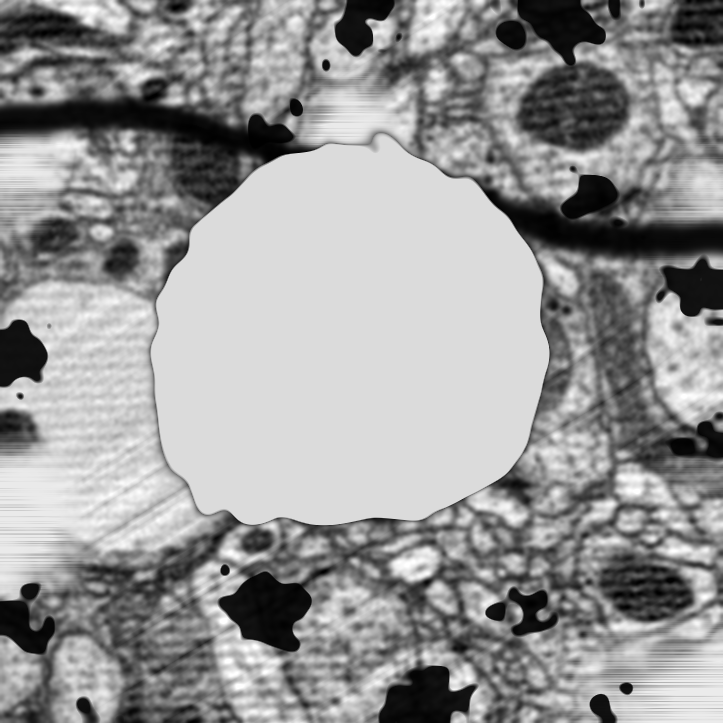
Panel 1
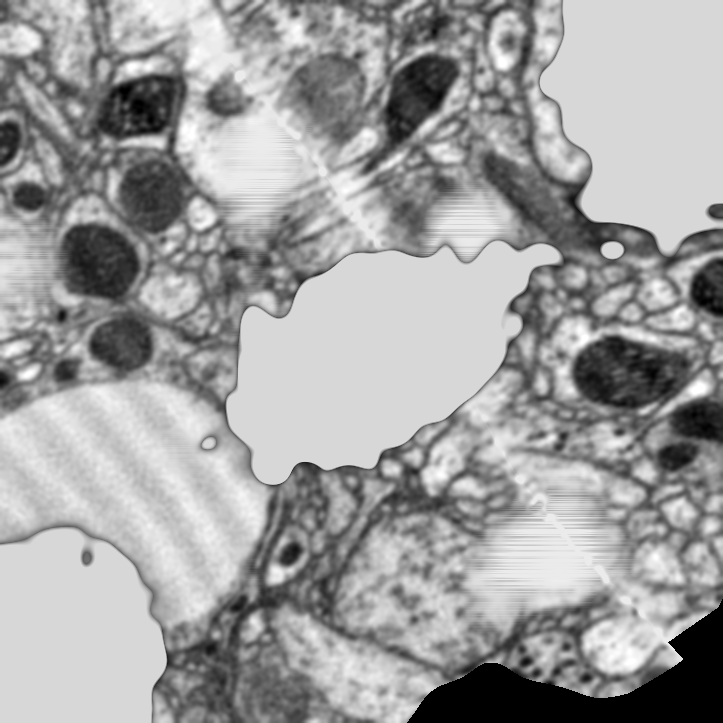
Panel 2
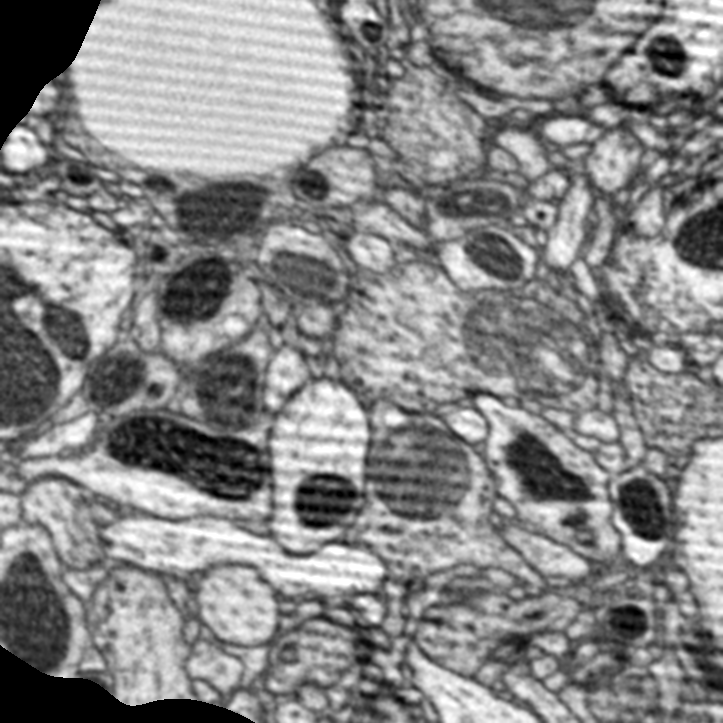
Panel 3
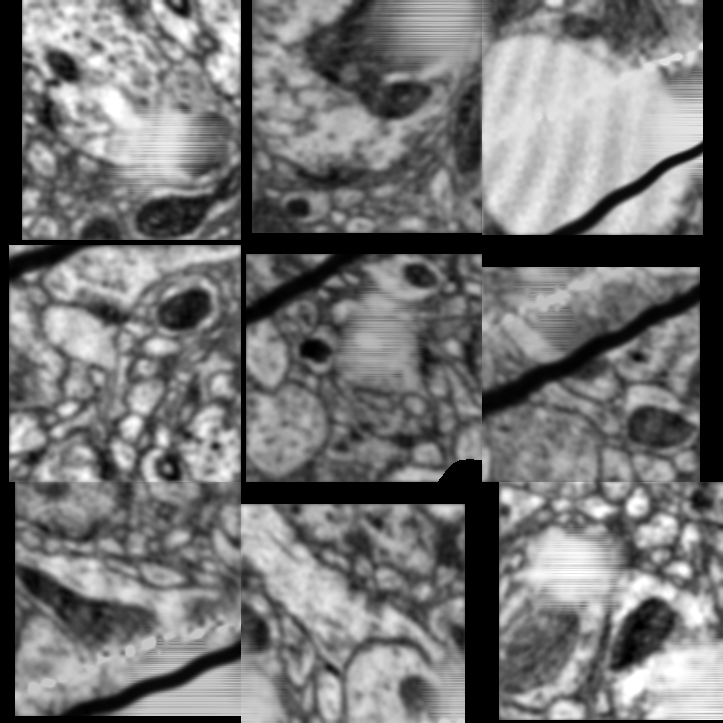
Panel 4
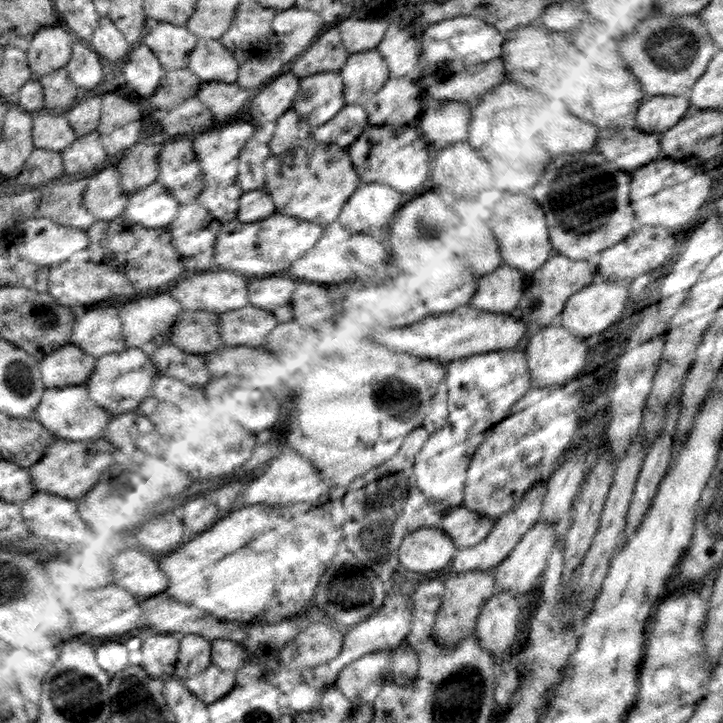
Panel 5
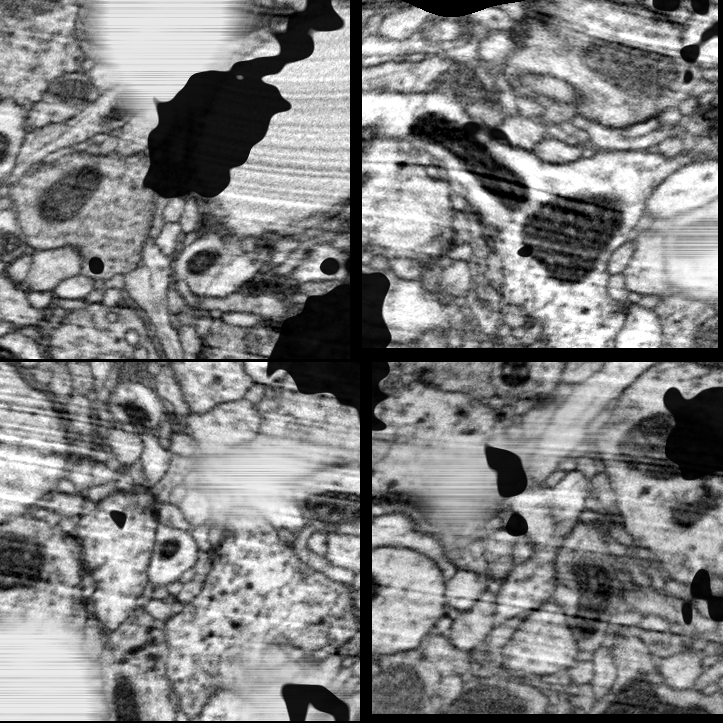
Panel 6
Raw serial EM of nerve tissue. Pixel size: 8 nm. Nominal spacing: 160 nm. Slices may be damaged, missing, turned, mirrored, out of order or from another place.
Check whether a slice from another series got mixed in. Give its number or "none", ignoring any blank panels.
5

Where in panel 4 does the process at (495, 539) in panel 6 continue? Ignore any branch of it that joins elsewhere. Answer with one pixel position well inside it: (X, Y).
(298, 654)

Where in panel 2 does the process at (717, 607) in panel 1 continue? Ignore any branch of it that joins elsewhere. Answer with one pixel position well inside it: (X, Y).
(702, 385)

